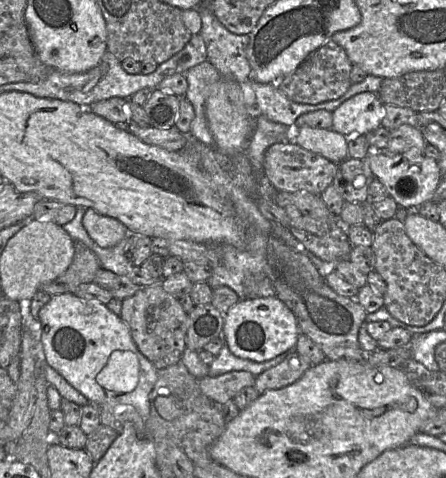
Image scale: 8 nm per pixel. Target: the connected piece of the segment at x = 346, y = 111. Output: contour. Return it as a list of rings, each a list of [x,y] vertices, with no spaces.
[[[358,93],[332,111],[332,129],[353,136],[372,131],[381,126],[385,115],[385,104],[377,93]]]

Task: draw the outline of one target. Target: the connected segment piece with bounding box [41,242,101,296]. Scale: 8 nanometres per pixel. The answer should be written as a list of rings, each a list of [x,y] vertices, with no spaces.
[[[75,242],[74,258],[68,269],[55,278],[45,283],[41,290],[52,295],[74,293],[84,283],[94,280],[97,271],[101,268],[96,254],[81,242]]]

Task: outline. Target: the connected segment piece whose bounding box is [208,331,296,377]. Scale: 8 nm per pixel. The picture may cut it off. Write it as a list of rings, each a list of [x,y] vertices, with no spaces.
[[[221,331],[219,337],[222,342],[222,348],[220,353],[214,357],[214,361],[209,366],[208,375],[211,376],[219,376],[231,371],[248,371],[257,377],[267,369],[276,366],[283,361],[286,356],[296,351],[295,346],[271,360],[258,363],[248,359],[236,357],[229,349],[223,331]]]

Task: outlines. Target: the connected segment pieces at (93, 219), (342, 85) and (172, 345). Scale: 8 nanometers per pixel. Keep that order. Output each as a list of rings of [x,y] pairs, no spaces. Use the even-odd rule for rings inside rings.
[[[88,208],[83,216],[83,226],[90,238],[99,246],[117,245],[127,234],[127,227],[118,219],[102,215]]]
[[[330,38],[312,52],[292,73],[280,79],[277,87],[287,98],[297,103],[319,104],[334,100],[345,94],[351,86],[352,66],[344,48]]]
[[[161,282],[141,287],[134,295],[123,299],[120,317],[130,329],[139,351],[157,370],[181,361],[186,349],[188,314],[179,300],[163,289]]]

